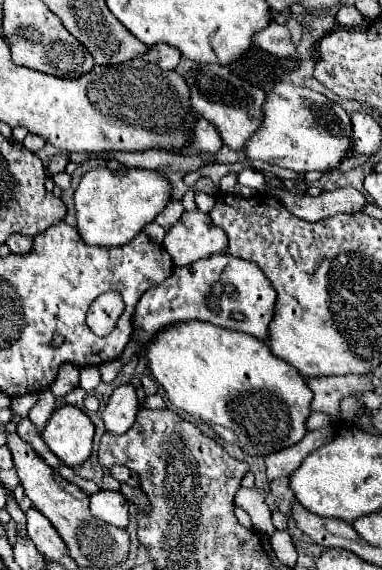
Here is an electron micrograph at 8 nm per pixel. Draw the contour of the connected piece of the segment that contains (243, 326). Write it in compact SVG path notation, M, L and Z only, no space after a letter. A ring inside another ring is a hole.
M227 252L175 268L165 282L147 290L135 308L133 326L139 342L137 352L143 352L145 346L167 326L189 320L203 320L227 330L237 330L253 334L259 340L267 340L269 324L275 316L275 300L277 292L261 268L255 262L235 258ZM221 262L227 264L223 264L219 272Z

